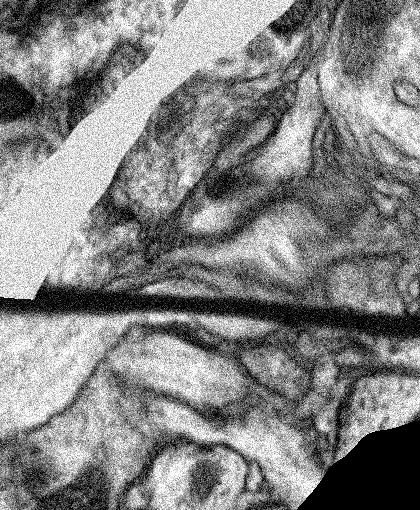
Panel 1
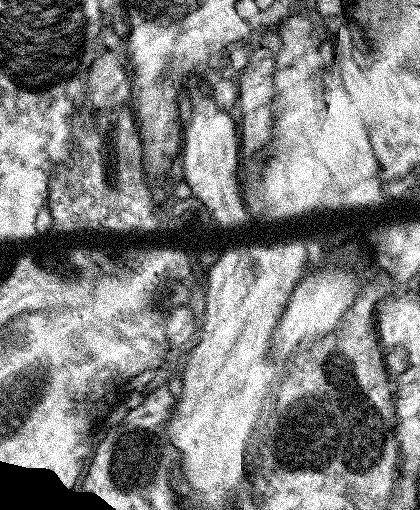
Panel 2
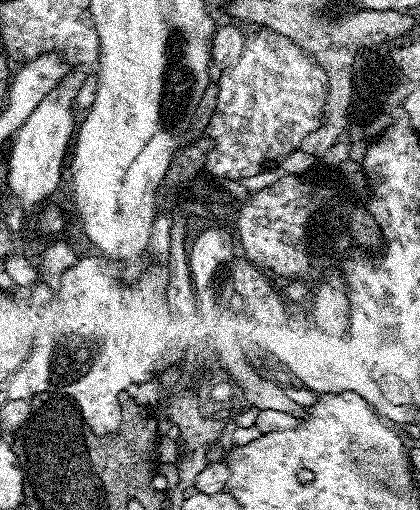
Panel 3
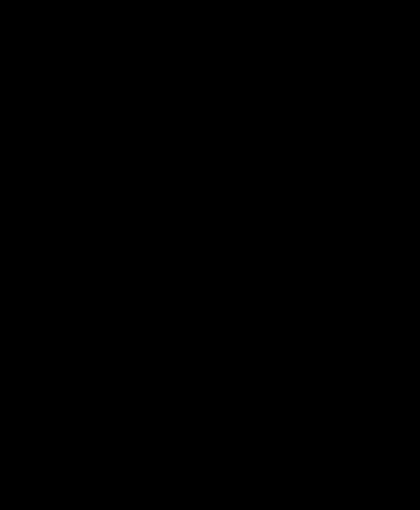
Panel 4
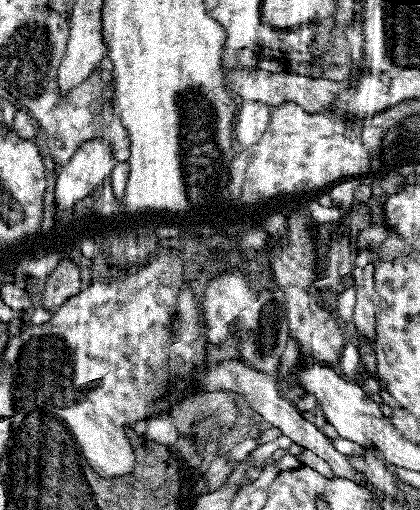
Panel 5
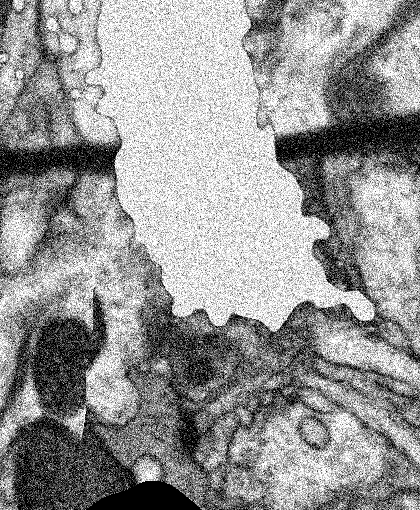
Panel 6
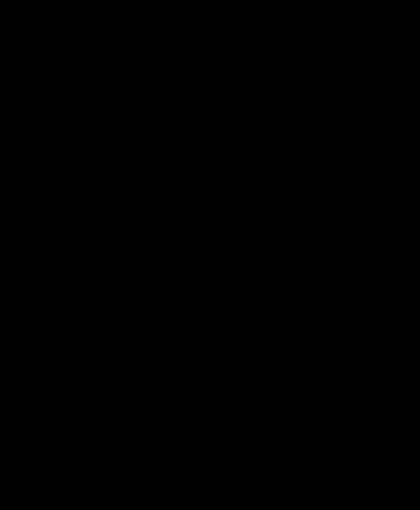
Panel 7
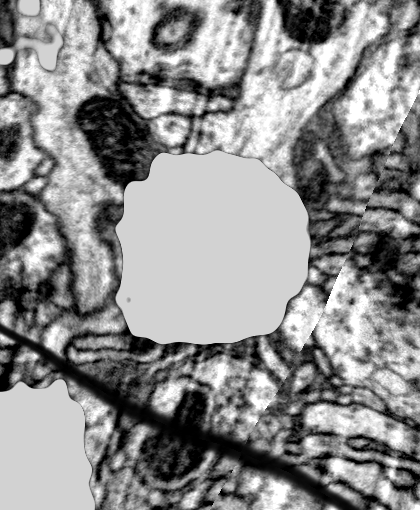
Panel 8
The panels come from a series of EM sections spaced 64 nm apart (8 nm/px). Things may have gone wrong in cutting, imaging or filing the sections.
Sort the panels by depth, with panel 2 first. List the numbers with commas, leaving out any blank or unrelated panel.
2, 1, 3, 5, 6, 8

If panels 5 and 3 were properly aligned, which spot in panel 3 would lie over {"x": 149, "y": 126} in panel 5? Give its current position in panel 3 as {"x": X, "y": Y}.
{"x": 127, "y": 36}

